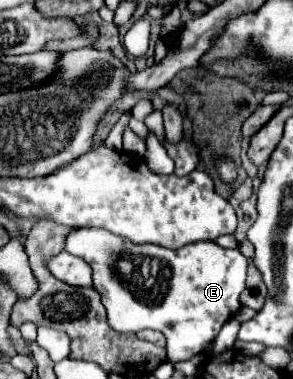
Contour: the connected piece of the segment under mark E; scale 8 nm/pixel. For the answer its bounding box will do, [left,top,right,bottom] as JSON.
[65,229,249,363]

